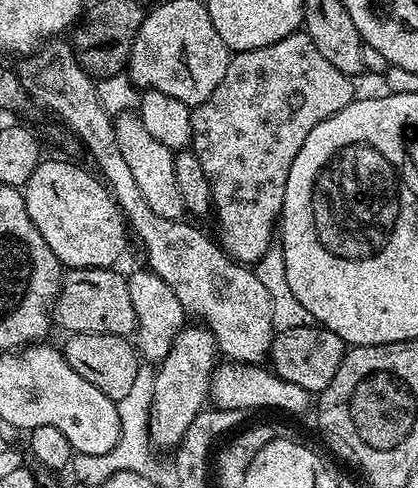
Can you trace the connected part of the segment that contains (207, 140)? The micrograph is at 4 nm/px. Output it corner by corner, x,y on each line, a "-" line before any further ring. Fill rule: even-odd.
299,31
268,47
234,53
228,63
228,71
224,71
224,79
220,79
220,87
216,87
204,103
193,106
192,148
212,187
212,217
218,220
218,229
222,232
220,244
235,261
256,263
264,251
270,249
282,215
292,159
296,159
300,147
304,147
304,139
308,139
308,131
312,131
316,123
324,123
324,119
355,100
356,92
350,81
353,81
351,74
332,67
332,63
320,55
310,36

